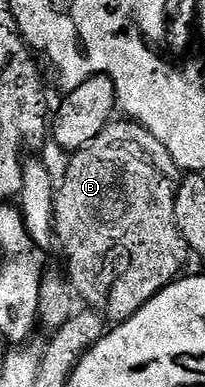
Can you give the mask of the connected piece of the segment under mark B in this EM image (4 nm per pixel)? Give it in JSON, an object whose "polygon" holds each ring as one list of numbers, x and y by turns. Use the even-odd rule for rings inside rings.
{"polygon":[[111,121,98,137,92,140,86,147,80,148,70,156,71,164,63,175,63,183,58,184,55,192,55,237,58,246,63,246,63,255,67,258,66,278,73,288,74,294,84,299,86,306,92,311,98,311,107,321,122,321,133,317,143,308,150,299,161,289,165,289,170,283,174,283,179,271,179,247,181,248,181,236,179,226,175,223,175,188,177,186,176,176,171,176,173,164,165,145,153,137,145,128,140,127,134,121]]}

